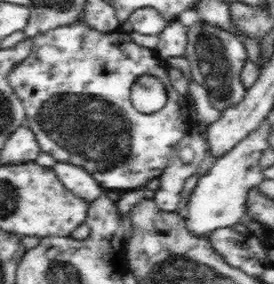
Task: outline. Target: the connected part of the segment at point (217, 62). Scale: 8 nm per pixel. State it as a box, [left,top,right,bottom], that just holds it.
[184,19,248,110]

